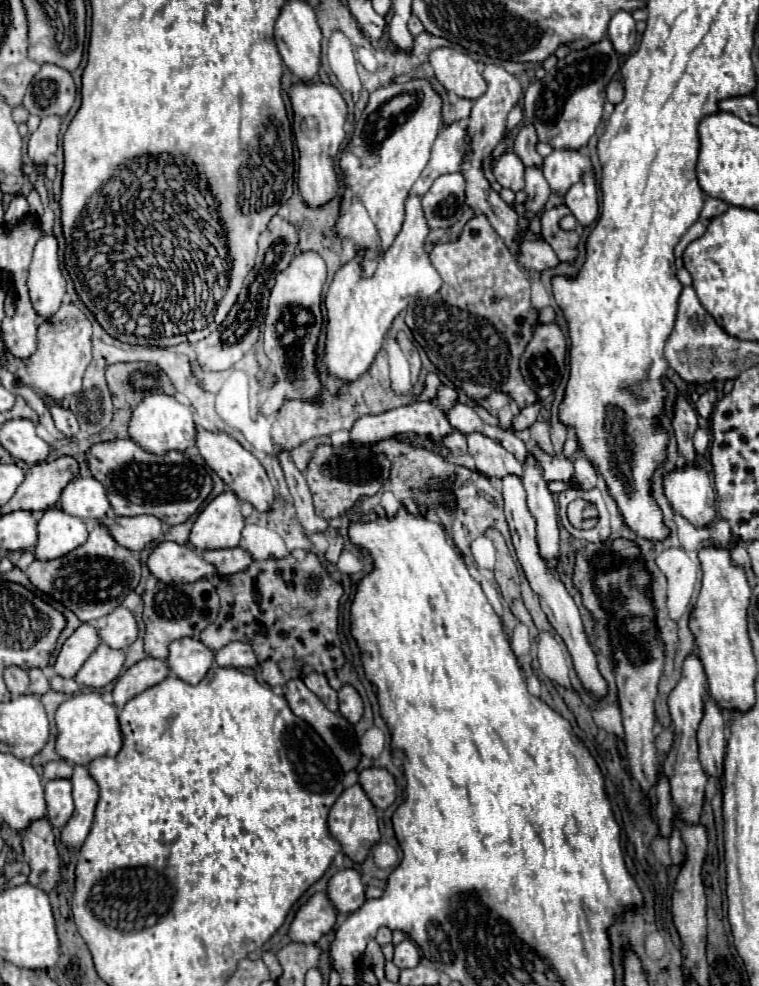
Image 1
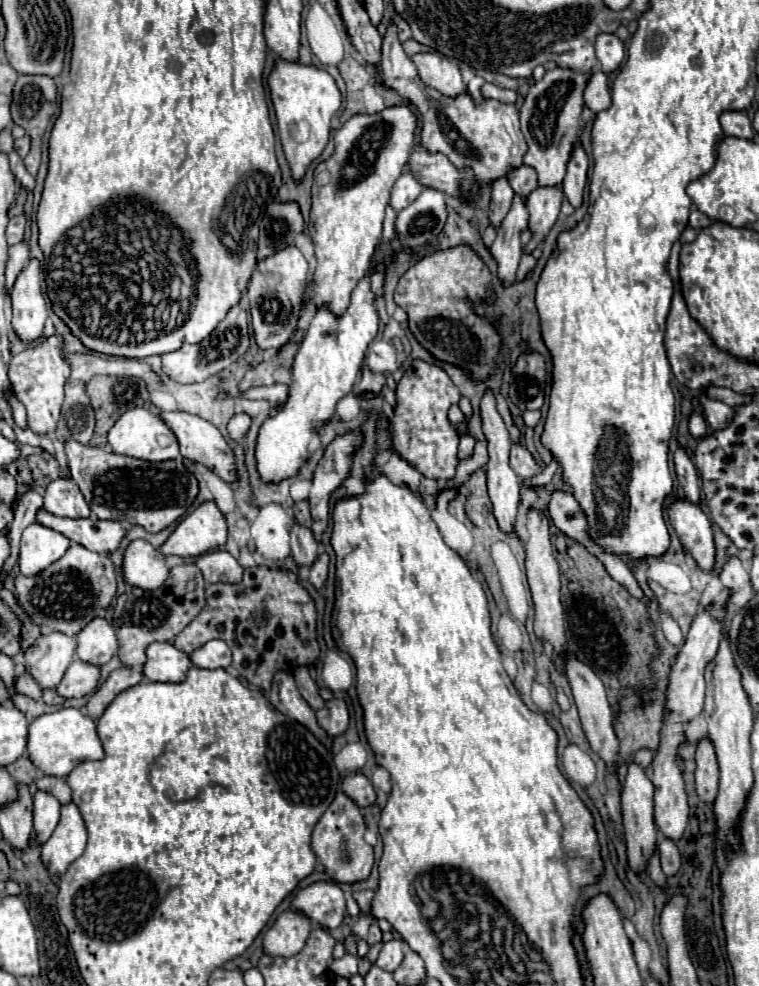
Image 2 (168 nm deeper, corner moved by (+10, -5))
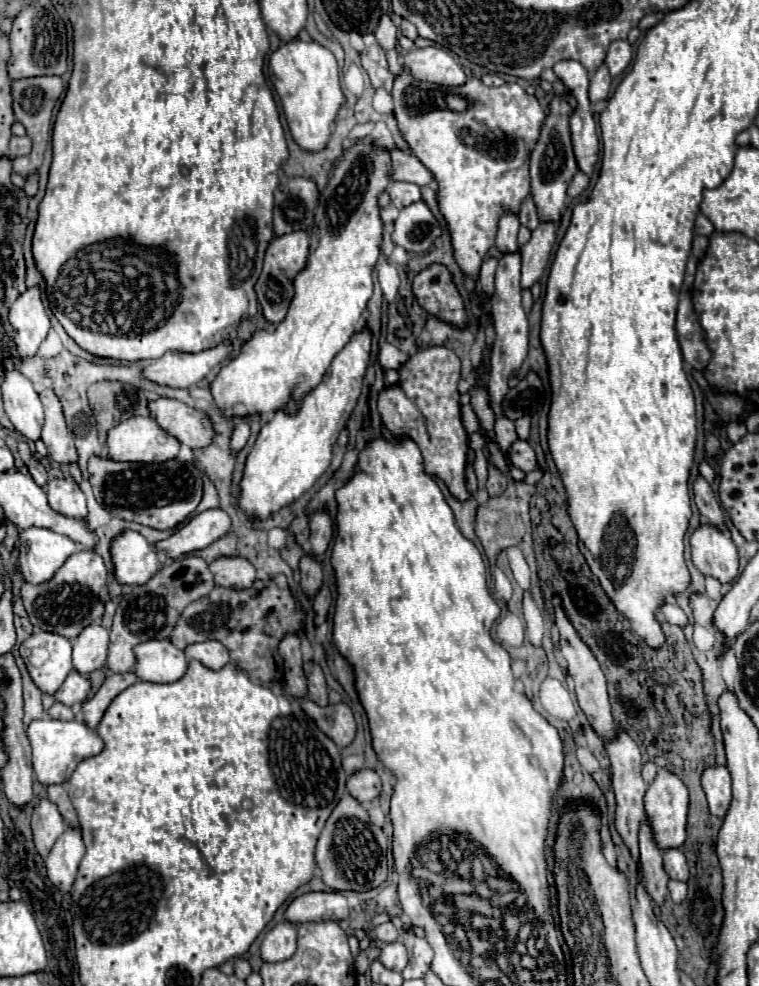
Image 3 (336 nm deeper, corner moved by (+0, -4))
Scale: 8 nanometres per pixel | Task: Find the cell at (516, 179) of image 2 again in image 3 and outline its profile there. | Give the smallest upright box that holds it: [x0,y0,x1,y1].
[518,195,540,231]

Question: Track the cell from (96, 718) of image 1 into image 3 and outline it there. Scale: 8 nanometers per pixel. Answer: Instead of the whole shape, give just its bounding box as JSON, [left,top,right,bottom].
[26,717,104,787]

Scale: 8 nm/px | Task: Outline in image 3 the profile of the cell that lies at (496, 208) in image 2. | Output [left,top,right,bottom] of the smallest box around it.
[496,213,518,253]

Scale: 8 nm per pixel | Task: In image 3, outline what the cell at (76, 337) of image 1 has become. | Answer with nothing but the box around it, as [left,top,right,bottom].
[40,389,76,463]

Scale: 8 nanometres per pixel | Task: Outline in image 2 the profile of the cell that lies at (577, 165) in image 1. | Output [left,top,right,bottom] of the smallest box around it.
[522,186,564,254]

